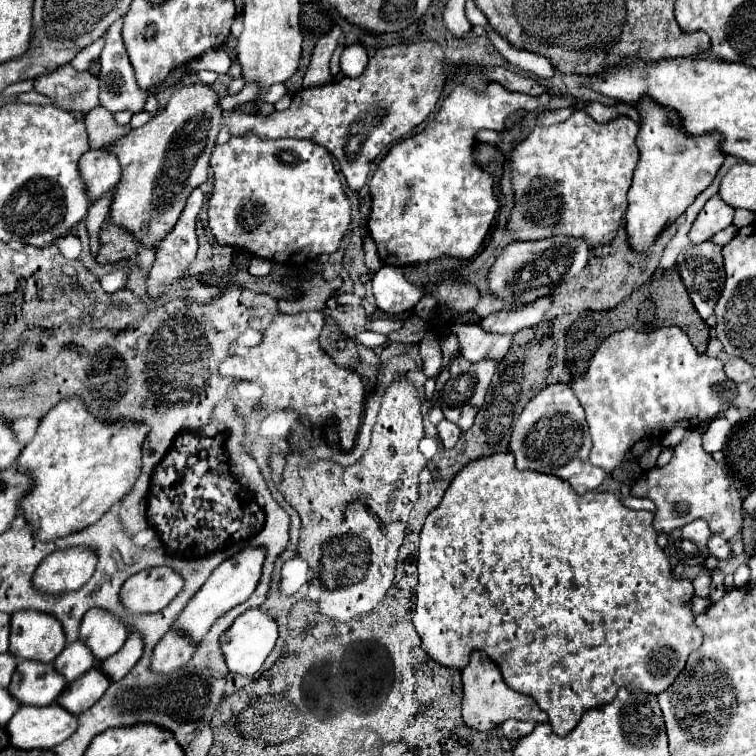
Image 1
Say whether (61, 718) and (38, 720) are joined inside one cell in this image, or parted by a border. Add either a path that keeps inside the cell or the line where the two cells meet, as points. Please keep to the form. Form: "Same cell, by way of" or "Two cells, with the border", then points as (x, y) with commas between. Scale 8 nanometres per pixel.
Same cell, by way of (45, 728)

